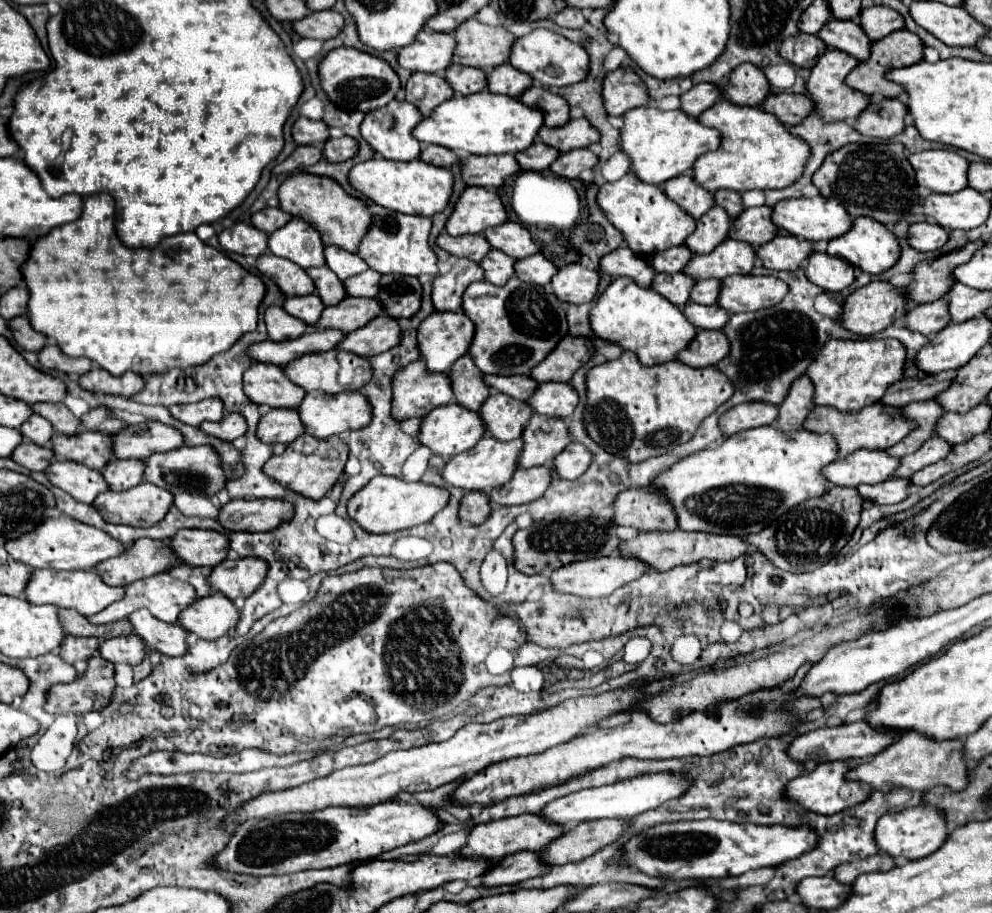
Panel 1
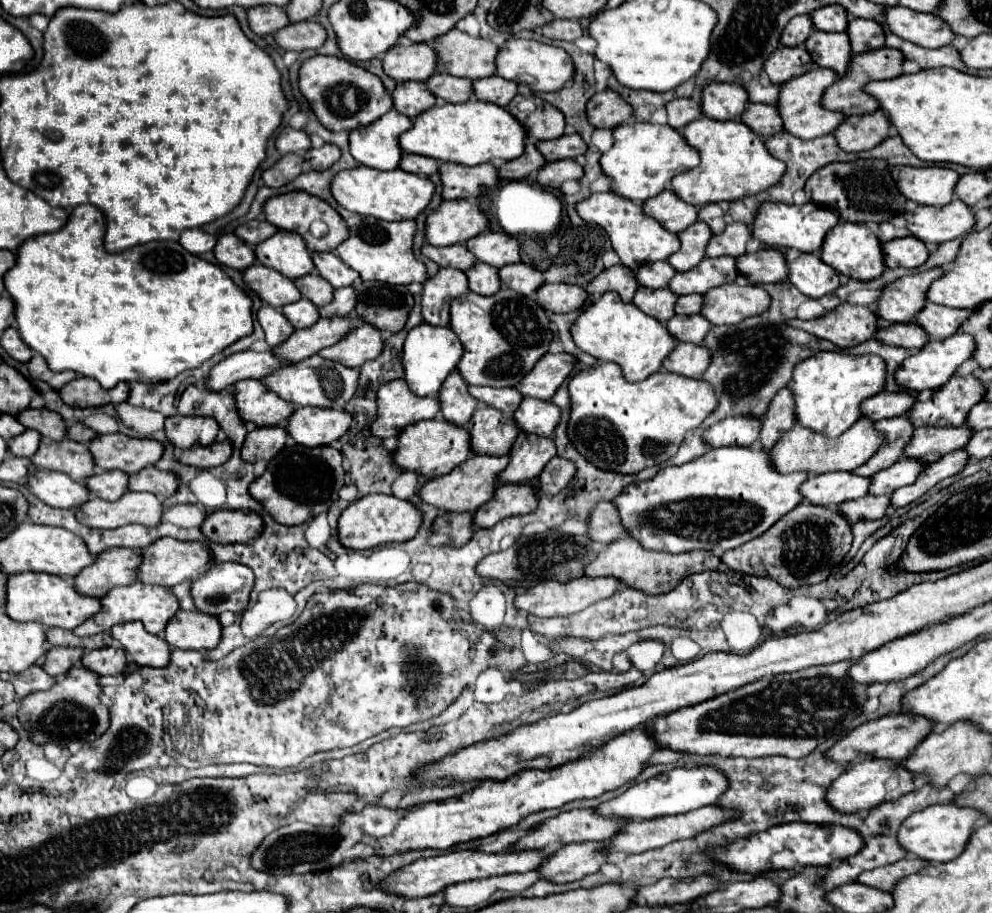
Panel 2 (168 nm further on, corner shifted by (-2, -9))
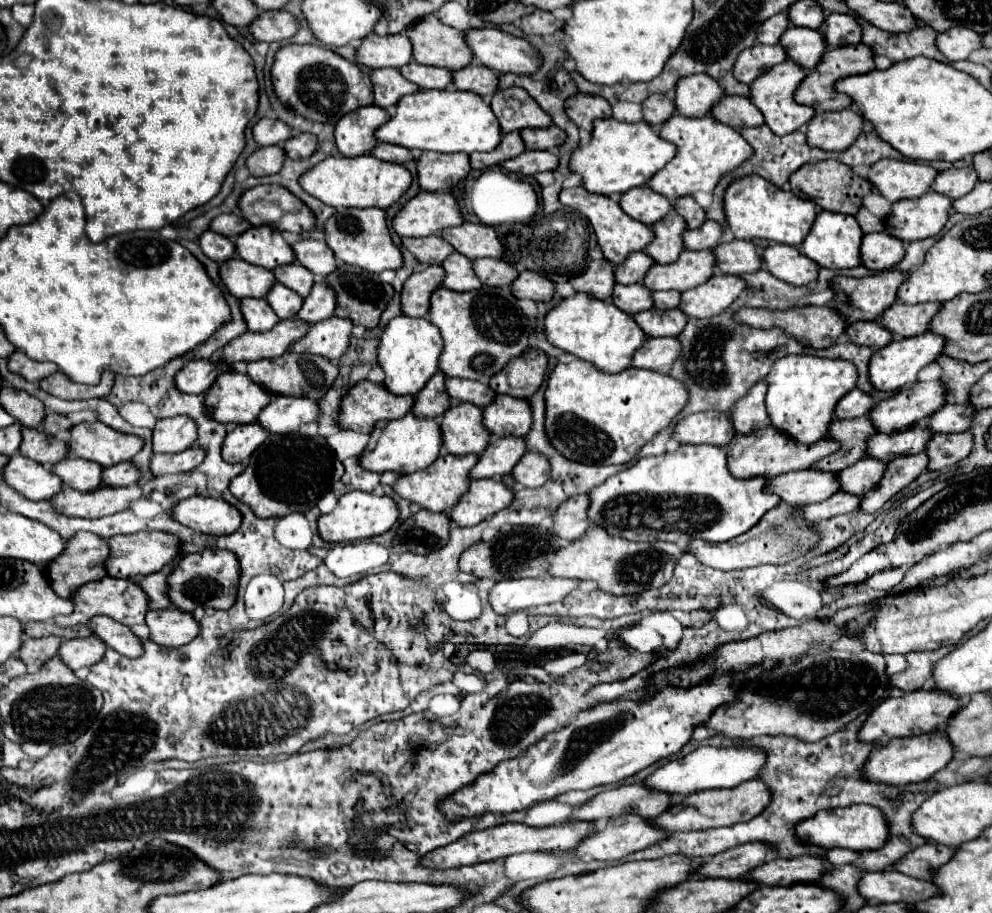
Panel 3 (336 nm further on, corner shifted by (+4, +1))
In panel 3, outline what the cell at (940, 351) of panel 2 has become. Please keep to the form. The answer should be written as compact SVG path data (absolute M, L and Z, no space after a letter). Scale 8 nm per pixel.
M925 332L923 336L911 336L893 340L889 346L875 352L871 358L871 384L875 384L877 390L897 390L905 384L917 382L917 372L931 362L935 362L945 348L945 338L935 332Z

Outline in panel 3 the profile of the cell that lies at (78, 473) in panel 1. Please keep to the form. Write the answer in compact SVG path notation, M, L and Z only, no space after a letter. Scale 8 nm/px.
M11 456L3 476L11 488L29 500L51 500L63 488L63 480L59 480L49 466L37 464L25 456Z

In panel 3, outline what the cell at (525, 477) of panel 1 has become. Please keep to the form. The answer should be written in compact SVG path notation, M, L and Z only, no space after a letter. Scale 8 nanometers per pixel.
M473 480L471 492L451 510L451 520L459 526L475 526L495 512L507 508L515 500L515 492L505 482Z

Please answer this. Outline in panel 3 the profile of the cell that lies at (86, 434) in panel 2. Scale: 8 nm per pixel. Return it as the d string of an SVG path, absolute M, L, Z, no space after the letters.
M47 414L45 416L45 422L43 422L43 430L47 432L47 434L51 434L51 436L57 436L57 434L61 434L61 432L69 432L71 430L71 426L73 426L73 422L67 418L67 416L63 416L63 414Z

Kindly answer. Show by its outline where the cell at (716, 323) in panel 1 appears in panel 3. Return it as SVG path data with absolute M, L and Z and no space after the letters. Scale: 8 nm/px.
M653 308L635 314L635 320L649 336L679 336L687 326L687 316L679 312L679 308L673 310Z

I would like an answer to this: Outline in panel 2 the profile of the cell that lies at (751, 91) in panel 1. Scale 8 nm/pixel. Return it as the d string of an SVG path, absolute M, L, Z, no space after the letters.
M711 82L701 92L701 112L713 120L737 120L747 106L747 94L735 82Z

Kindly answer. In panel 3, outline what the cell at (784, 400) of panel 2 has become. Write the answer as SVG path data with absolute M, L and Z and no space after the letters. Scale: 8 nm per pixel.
M759 382L751 388L751 392L735 404L735 408L729 412L731 422L739 434L753 434L761 428L771 426L771 418L765 410L765 392L767 392L767 382Z

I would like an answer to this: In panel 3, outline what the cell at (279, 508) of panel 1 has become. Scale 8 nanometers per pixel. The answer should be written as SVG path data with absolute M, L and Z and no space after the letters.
M191 496L187 500L181 500L173 508L175 518L203 534L211 536L223 536L231 534L241 526L241 512L227 504L223 498L205 498L205 496Z

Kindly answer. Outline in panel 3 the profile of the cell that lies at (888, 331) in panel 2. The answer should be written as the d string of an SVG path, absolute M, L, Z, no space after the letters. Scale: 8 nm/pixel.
M863 320L849 324L847 326L847 334L851 336L851 340L855 344L863 344L863 346L869 346L869 348L875 348L875 350L879 350L879 348L883 348L889 342L895 340L891 330L883 328L881 324L863 322Z

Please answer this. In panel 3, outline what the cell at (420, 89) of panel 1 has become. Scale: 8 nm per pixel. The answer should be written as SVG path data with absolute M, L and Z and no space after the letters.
M395 68L373 70L371 80L375 86L375 104L381 108L393 108L403 96L421 90L417 84L411 84L407 78L403 78Z

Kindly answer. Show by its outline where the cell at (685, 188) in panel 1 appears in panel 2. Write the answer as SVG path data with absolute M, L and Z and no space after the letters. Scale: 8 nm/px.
M665 190L665 192L645 200L643 210L645 210L645 214L649 214L657 222L661 222L665 226L665 230L669 230L669 232L681 232L697 220L697 208L691 204L685 204L671 190Z

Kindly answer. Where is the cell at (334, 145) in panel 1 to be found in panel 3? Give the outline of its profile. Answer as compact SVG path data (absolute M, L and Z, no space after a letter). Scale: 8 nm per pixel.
M299 134L285 142L285 152L293 160L301 160L311 156L317 150L317 138L313 134Z

